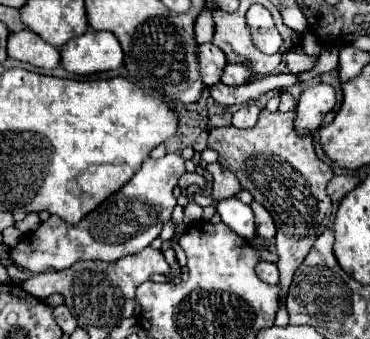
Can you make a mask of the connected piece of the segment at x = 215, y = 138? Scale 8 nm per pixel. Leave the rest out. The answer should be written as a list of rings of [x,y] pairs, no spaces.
[[[264,108],[256,126],[250,130],[238,130],[234,126],[214,128],[208,136],[208,148],[218,152],[218,162],[232,170],[242,188],[270,212],[276,224],[280,290],[286,294],[296,268],[330,222],[332,204],[326,196],[326,184],[334,176],[332,168],[316,156],[312,138],[296,134],[294,112],[268,112]]]

